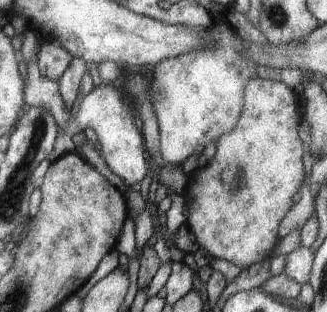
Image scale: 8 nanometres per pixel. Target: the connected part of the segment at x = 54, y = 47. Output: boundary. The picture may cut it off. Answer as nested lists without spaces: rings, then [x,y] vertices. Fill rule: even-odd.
[[[46,40],[39,49],[37,64],[40,73],[48,81],[56,82],[68,69],[72,58],[73,55],[69,54],[69,51],[66,51],[66,48],[58,40]]]

